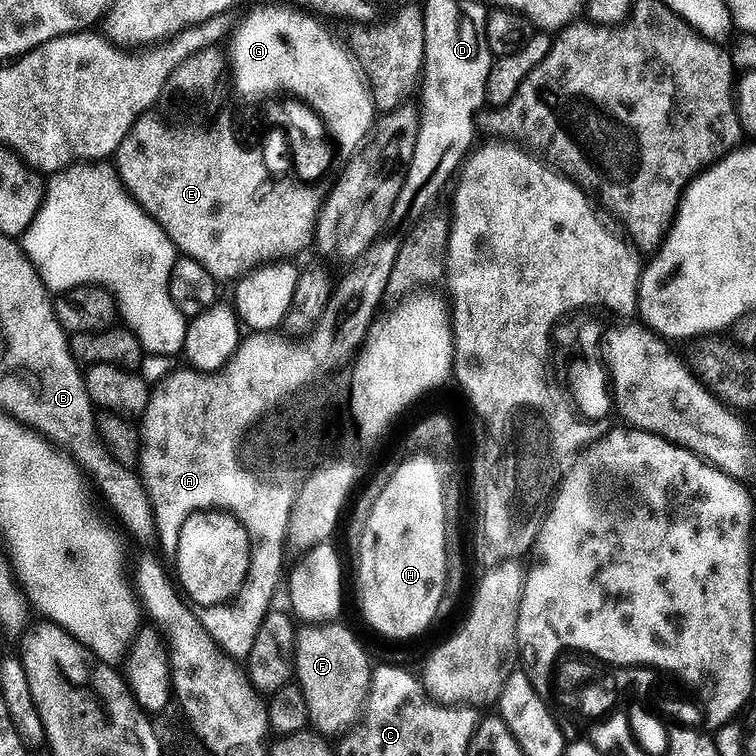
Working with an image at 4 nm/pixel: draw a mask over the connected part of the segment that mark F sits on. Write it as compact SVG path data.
M333 622L308 626L296 637L294 680L304 696L307 723L324 738L343 737L360 723L374 671L373 665L368 665L368 656L359 638L342 625Z

